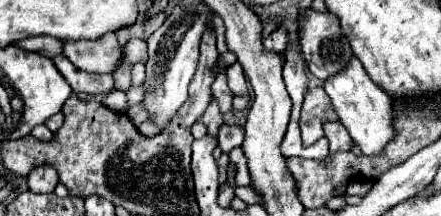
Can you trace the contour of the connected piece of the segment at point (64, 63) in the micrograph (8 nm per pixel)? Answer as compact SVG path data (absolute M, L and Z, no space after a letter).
M55 57L53 59L59 73L67 79L71 89L75 93L87 93L87 95L101 95L113 91L113 77L111 75L99 75L99 73L87 73L77 69L67 57Z

